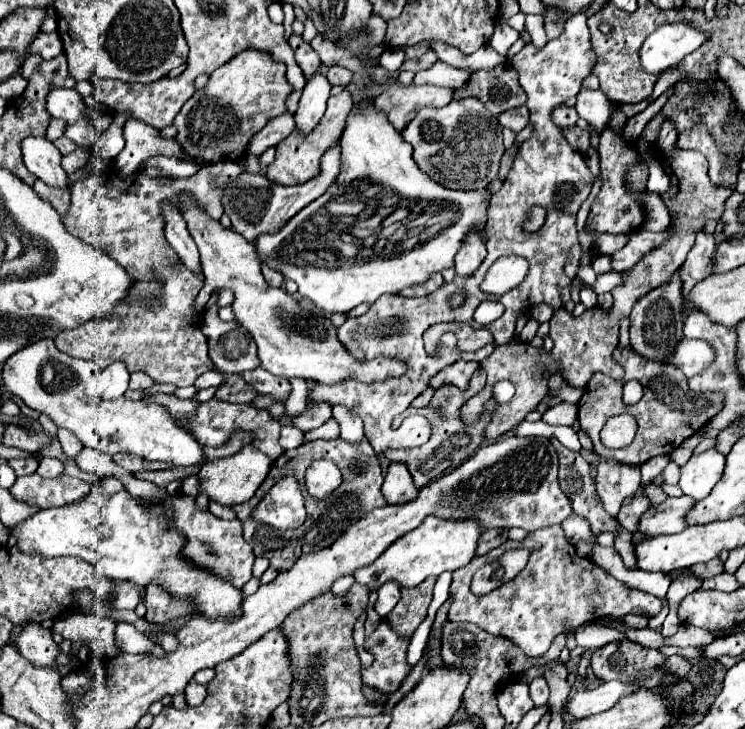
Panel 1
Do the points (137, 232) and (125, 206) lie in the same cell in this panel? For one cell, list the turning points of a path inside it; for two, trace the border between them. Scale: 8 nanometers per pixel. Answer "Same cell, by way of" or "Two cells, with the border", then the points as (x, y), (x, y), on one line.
Same cell, by way of (131, 218)

